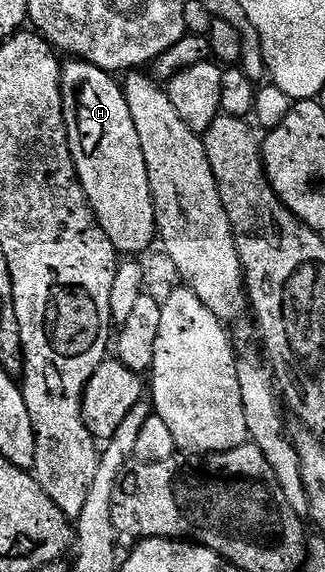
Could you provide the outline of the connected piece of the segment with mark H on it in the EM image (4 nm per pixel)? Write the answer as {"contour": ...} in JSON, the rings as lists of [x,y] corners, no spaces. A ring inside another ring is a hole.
{"contour":[[[66,60],[61,67],[61,113],[65,117],[69,156],[102,231],[118,254],[141,255],[137,253],[152,241],[154,244],[157,223],[133,120],[122,86],[113,81],[104,69],[91,63]]]}

